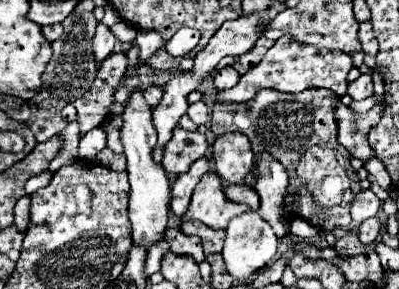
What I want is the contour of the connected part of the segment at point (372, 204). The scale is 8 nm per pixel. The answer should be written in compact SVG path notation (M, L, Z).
M363 190L363 192L357 194L357 198L351 206L351 216L357 224L361 224L363 220L377 216L379 208L381 208L381 200L371 190Z

